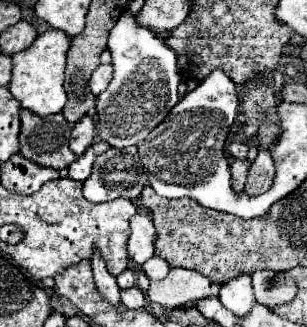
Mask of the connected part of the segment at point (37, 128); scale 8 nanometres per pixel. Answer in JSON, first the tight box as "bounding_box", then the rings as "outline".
{"bounding_box":[19,110,77,170],"outline":[[[21,110],[21,134],[19,152],[35,164],[63,170],[77,156],[69,150],[71,124],[63,114],[53,114],[49,120],[29,110]]]}

